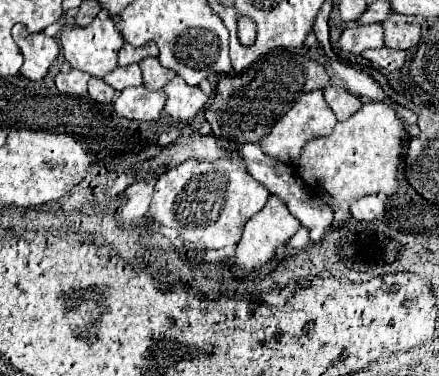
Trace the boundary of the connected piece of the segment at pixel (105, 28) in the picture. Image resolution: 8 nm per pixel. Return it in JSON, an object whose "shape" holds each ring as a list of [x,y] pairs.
{"shape":[[[95,17],[87,27],[79,27],[79,25],[67,27],[59,37],[59,45],[63,49],[65,61],[73,69],[85,71],[93,77],[105,77],[109,71],[113,71],[117,67],[117,51],[123,45],[123,37],[115,29],[115,23],[113,23],[111,17],[107,17],[107,19]]]}

